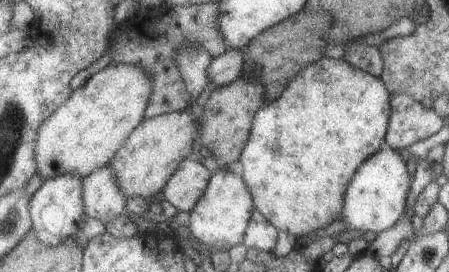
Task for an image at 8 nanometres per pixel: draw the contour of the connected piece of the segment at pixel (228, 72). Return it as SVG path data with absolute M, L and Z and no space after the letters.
M228 49L222 55L211 59L207 69L209 84L216 84L216 87L231 84L242 76L242 68L242 50Z

